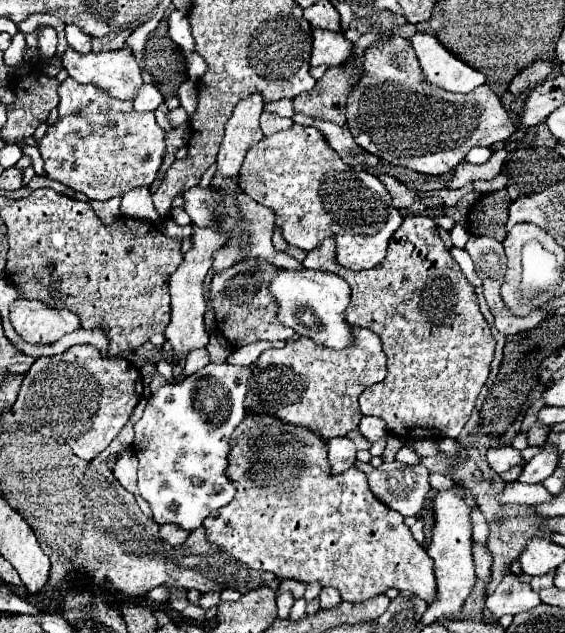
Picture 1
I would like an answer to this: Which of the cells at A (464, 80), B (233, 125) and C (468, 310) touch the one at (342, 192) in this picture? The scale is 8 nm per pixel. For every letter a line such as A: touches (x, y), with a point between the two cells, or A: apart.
A: apart
B: touches (246, 152)
C: touches (374, 265)

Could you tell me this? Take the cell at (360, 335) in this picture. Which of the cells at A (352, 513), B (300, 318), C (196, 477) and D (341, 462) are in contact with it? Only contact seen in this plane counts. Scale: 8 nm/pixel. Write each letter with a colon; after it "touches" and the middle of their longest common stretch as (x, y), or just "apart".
A: touches (289, 424)
B: touches (330, 347)
C: touches (246, 390)
D: touches (336, 437)

